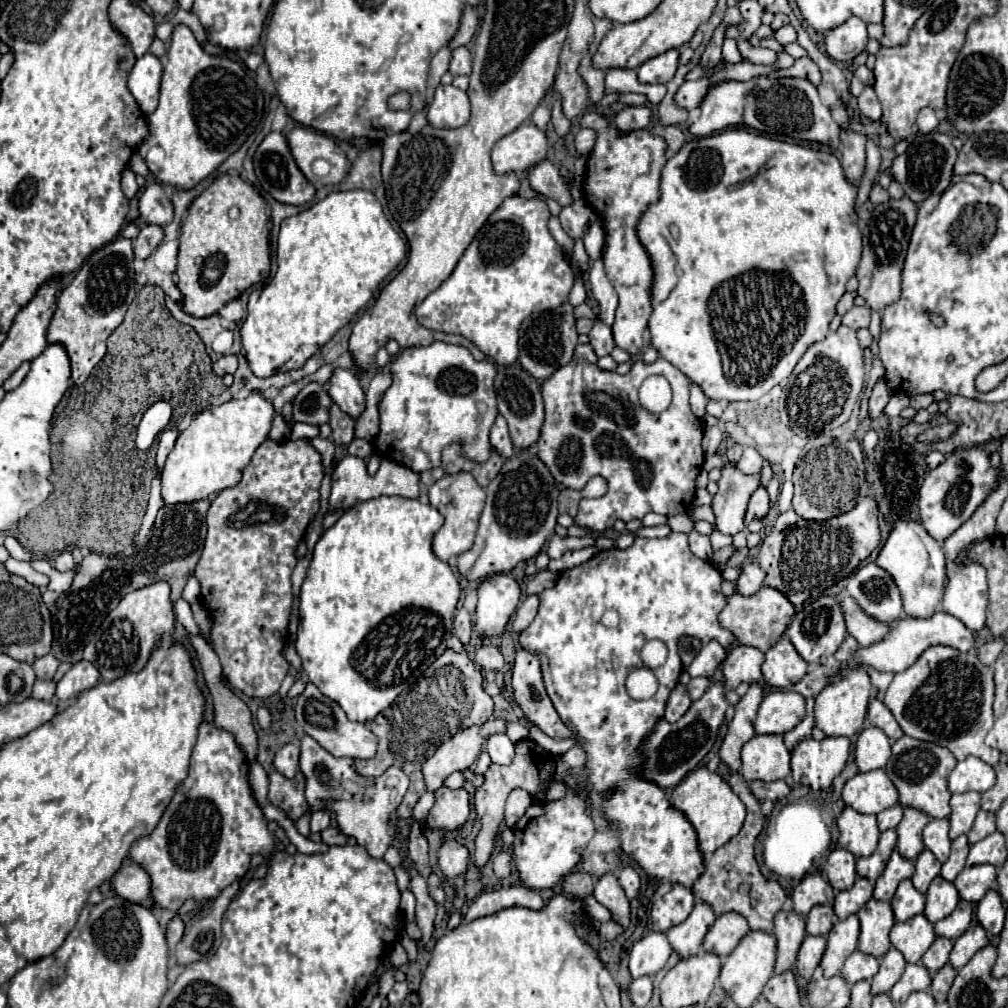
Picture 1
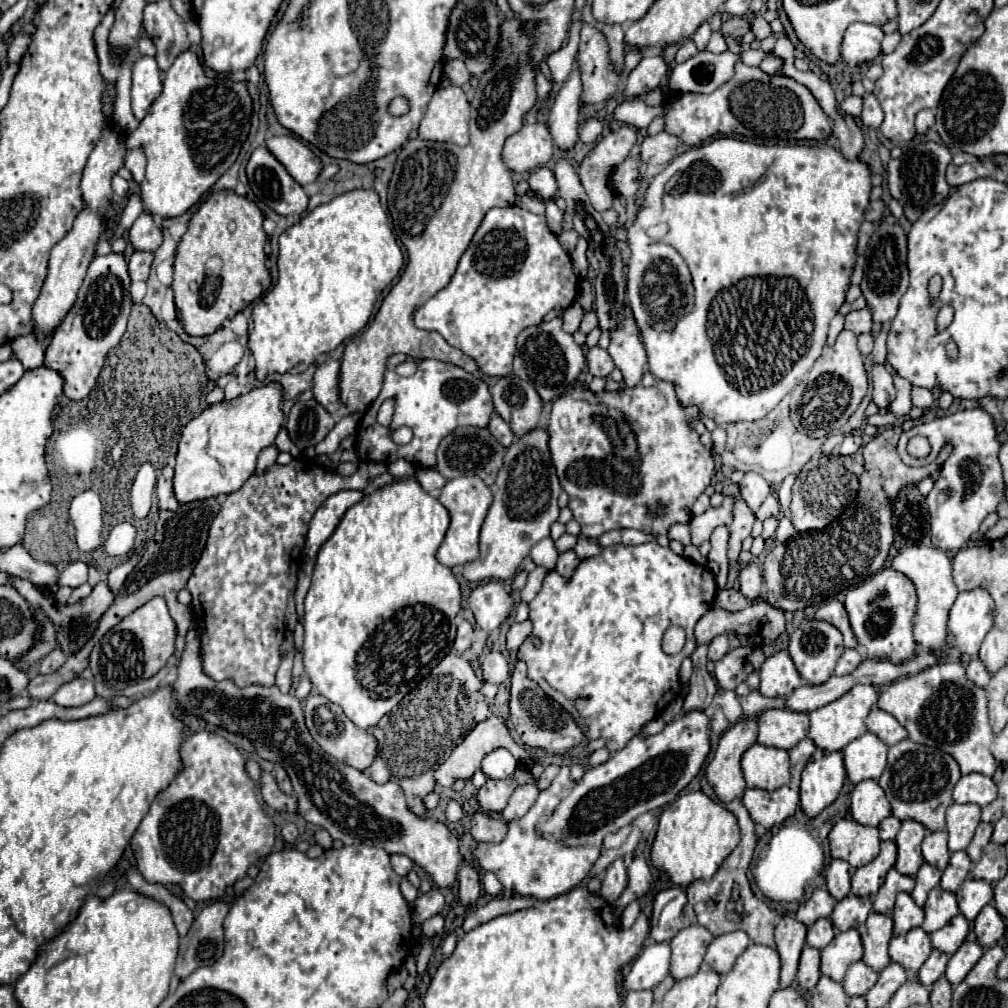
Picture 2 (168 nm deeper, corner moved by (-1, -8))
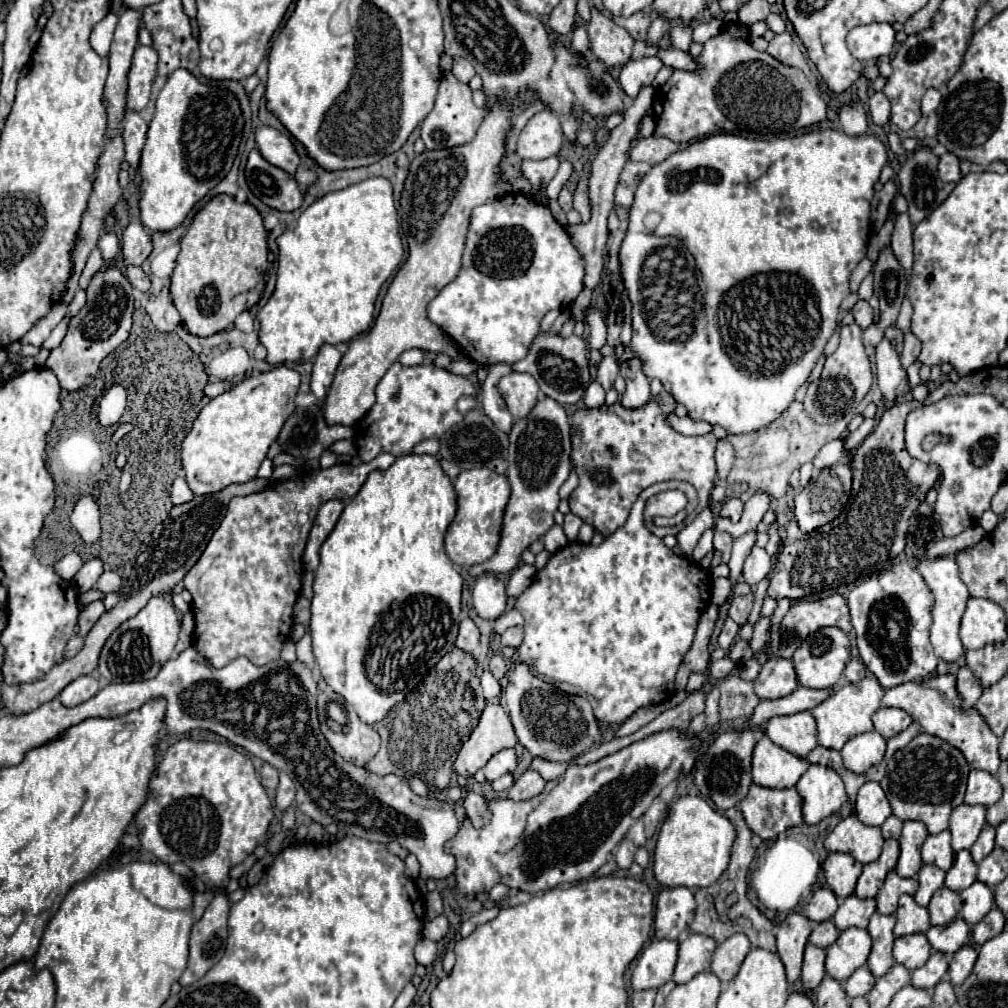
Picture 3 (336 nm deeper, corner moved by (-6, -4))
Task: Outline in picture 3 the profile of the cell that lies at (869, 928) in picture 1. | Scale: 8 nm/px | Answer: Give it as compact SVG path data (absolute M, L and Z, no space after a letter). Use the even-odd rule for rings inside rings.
M874 913L870 917L868 933L872 937L872 951L870 951L866 965L876 979L882 977L884 973L888 973L888 969L894 965L894 957L892 957L892 943L894 943L892 929L894 929L894 925L896 925L894 915Z

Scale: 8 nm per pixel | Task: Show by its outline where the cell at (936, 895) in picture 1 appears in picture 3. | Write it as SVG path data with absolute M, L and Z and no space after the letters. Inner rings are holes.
M942 887L930 899L930 905L928 905L930 921L932 921L932 925L944 927L958 915L960 909L962 909L960 895L948 887Z

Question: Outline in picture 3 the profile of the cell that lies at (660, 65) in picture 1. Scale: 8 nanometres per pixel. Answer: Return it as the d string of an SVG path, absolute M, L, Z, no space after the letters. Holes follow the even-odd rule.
M642 57L642 59L630 59L622 71L620 71L620 85L628 97L636 97L638 91L646 85L650 85L662 67L662 61L658 57Z

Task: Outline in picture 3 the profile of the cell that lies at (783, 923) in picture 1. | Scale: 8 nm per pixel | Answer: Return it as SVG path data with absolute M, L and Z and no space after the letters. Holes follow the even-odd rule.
M790 913L780 925L776 933L778 955L786 967L788 983L794 983L800 977L802 955L808 943L808 935L812 933L812 923L808 917L800 913Z

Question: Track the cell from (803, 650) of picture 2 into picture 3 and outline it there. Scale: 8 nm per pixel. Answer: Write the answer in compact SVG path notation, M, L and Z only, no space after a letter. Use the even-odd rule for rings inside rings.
M824 627L804 639L804 643L796 649L792 663L798 675L798 683L810 689L832 689L840 683L842 671L850 661L850 639L838 627Z

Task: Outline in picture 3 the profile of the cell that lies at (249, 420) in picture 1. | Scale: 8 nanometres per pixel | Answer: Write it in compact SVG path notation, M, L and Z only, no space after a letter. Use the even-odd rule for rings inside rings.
M280 365L264 373L254 373L248 379L240 381L232 389L214 397L196 417L192 431L186 435L182 443L182 467L186 471L186 481L194 495L206 495L222 491L232 483L248 483L256 477L260 463L264 461L270 445L278 439L278 433L284 421L294 413L294 397L300 387L300 373Z

